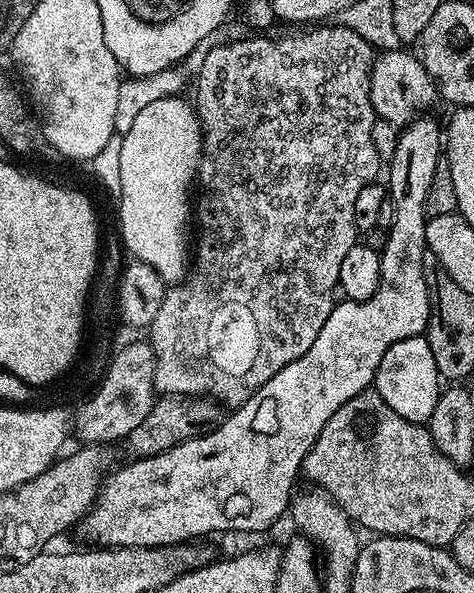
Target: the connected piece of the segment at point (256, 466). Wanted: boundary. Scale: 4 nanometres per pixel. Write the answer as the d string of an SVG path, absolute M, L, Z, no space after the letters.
M419 116L406 126L401 127L398 143L396 144L396 156L392 156L392 160L388 163L388 170L390 170L388 200L392 204L392 208L396 208L396 220L392 220L386 246L380 251L382 255L382 275L374 295L363 302L339 301L335 305L334 311L328 316L328 320L324 320L324 328L320 328L320 336L316 336L312 348L308 348L308 352L304 352L304 356L300 356L300 360L292 360L292 364L280 368L280 372L276 372L276 376L272 376L272 380L268 380L268 384L264 384L258 389L243 406L231 409L215 430L196 436L184 444L176 444L176 448L168 448L156 456L134 458L130 460L127 466L120 467L118 471L115 469L103 481L102 489L98 491L98 498L94 501L94 507L87 512L80 522L80 528L86 533L87 540L90 541L87 543L97 544L102 548L176 546L189 543L191 540L198 540L194 538L202 538L205 534L218 534L221 530L266 530L281 514L285 515L287 513L292 495L296 490L294 481L300 478L304 460L308 456L312 444L316 444L320 432L324 432L324 424L328 424L328 420L332 420L332 412L336 412L336 408L348 404L348 400L352 400L352 396L373 387L374 377L380 368L380 360L384 360L384 352L388 352L388 348L392 348L392 344L396 344L400 340L425 335L426 326L430 323L430 293L428 292L428 284L424 280L424 256L428 252L426 249L426 223L428 221L426 201L428 200L428 188L432 188L432 176L436 176L436 164L443 161L444 158L444 130L440 122L438 126L436 119L426 117L430 116Z

